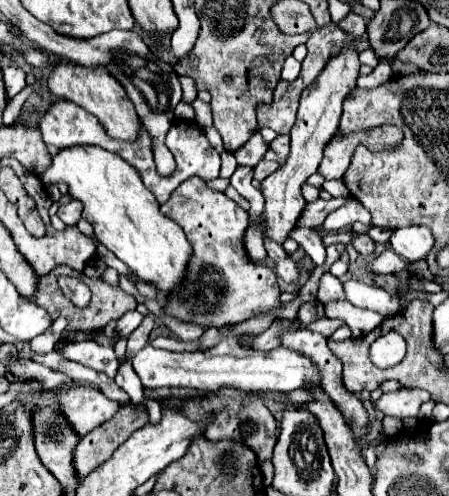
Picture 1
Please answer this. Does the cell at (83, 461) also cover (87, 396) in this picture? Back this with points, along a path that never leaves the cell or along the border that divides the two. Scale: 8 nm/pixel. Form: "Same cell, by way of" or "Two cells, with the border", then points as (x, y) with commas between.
Two cells, with the border (79, 438), (93, 431), (102, 423), (109, 421), (116, 415), (117, 410), (120, 410), (121, 406)

